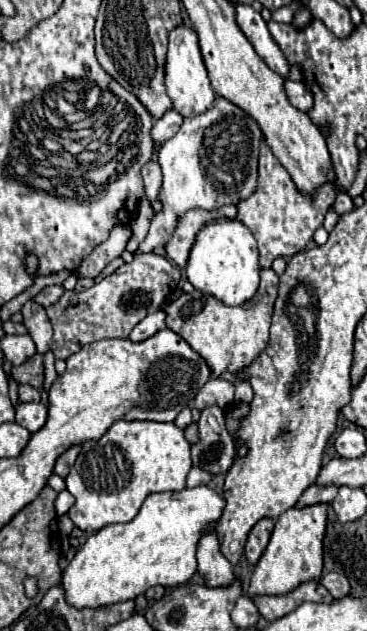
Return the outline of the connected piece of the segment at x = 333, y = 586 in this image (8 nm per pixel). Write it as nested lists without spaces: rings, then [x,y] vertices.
[[[328,573],[328,575],[324,575],[324,577],[320,579],[320,583],[332,593],[334,599],[342,599],[342,597],[346,597],[346,595],[350,593],[350,583],[348,583],[348,579],[346,579],[344,575],[340,575],[340,573]]]

